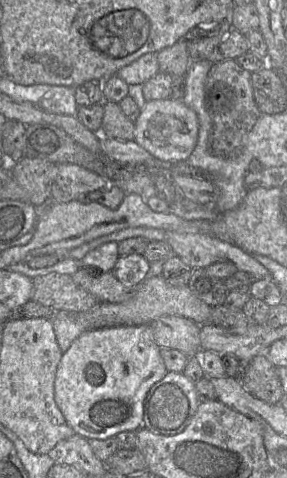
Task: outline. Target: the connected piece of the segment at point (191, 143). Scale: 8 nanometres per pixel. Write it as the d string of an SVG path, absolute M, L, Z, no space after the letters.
M152 100L145 104L135 121L134 141L161 161L186 161L196 146L198 130L197 115L183 100Z

